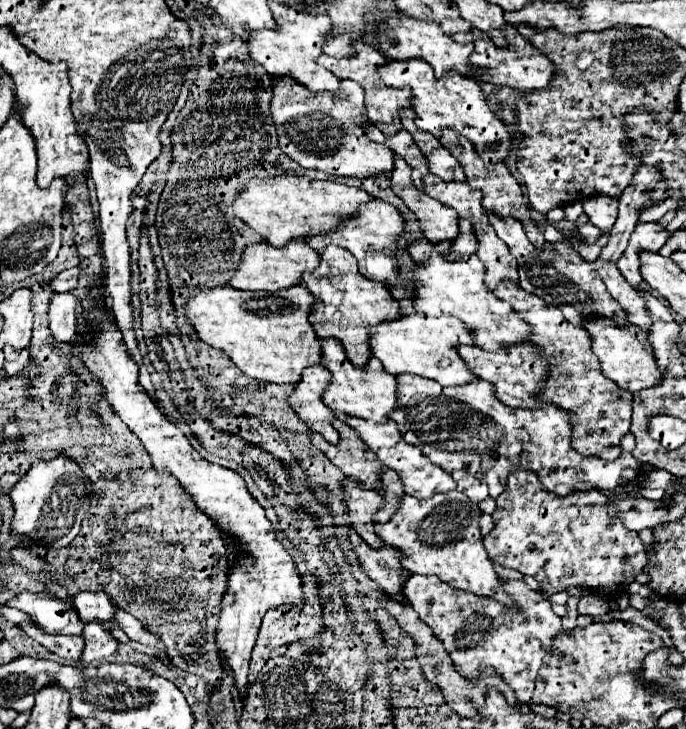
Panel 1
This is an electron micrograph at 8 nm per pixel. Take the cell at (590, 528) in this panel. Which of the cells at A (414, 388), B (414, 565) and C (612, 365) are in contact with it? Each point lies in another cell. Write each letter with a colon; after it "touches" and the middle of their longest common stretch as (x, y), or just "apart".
A: touches (539, 481)
B: touches (487, 551)
C: apart

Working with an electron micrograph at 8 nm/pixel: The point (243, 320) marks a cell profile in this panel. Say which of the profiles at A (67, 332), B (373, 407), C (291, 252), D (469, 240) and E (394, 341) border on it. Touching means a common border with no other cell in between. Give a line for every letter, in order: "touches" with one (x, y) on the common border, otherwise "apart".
A: apart
B: touches (321, 350)
C: touches (263, 291)
D: apart
E: apart

